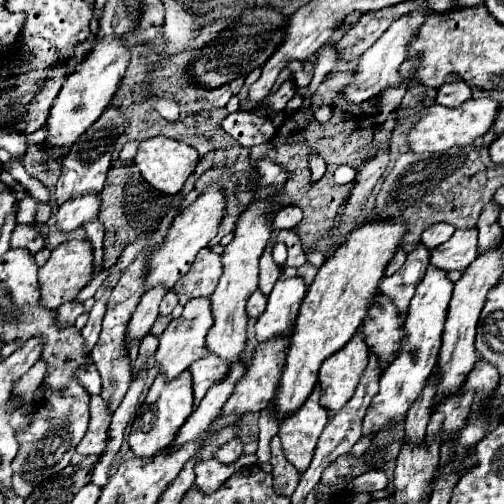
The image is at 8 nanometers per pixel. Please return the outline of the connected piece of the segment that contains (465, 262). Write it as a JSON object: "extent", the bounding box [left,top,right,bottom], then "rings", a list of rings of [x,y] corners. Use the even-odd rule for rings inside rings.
{"extent":[430,229,478,271],"rings":[[[456,229],[450,241],[446,241],[442,247],[436,247],[434,253],[430,253],[430,259],[436,267],[442,267],[446,271],[458,269],[464,271],[474,259],[478,257],[478,229]]]}

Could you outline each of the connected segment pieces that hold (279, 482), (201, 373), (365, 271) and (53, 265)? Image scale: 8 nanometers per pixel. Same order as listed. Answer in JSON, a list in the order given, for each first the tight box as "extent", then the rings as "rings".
[{"extent":[270,435,300,495],"rings":[[[276,435],[270,443],[272,449],[272,479],[274,479],[274,491],[278,495],[292,495],[298,481],[300,481],[300,473],[286,461],[286,457],[282,455],[282,445],[280,445],[280,437]]]},{"extent":[190,353,230,407],"rings":[[[208,353],[204,359],[198,359],[190,365],[190,373],[194,379],[194,407],[198,407],[198,403],[214,383],[220,383],[228,377],[228,371],[230,363],[214,353]]]},{"extent":[272,221,406,421],"rings":[[[368,221],[358,227],[346,241],[346,245],[338,247],[338,251],[334,251],[334,255],[320,267],[302,301],[300,315],[296,317],[282,381],[272,403],[278,421],[294,415],[294,411],[298,411],[306,403],[318,381],[322,361],[340,351],[356,335],[358,323],[362,323],[362,319],[366,317],[366,303],[374,299],[384,277],[386,263],[398,251],[398,239],[402,239],[402,231],[406,231],[402,223]]]},{"extent":[38,239,94,309],"rings":[[[68,239],[62,245],[58,245],[48,263],[38,271],[40,291],[42,291],[42,305],[50,309],[58,309],[62,303],[72,301],[90,281],[94,273],[94,253],[92,243],[88,239]]]}]

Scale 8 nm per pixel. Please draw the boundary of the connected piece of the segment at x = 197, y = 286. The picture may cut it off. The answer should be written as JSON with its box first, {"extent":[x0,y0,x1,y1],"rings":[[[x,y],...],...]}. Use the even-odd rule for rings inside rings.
{"extent":[172,247,222,305],"rings":[[[208,247],[200,249],[190,271],[178,279],[178,283],[172,287],[174,293],[178,291],[178,299],[182,305],[194,297],[210,297],[214,293],[214,287],[222,275],[222,263],[220,255],[212,253]]]}

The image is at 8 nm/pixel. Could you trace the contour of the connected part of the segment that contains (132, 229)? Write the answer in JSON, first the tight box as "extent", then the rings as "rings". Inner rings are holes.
{"extent":[98,165,172,269],"rings":[[[124,165],[124,167],[112,167],[108,171],[108,179],[106,179],[106,185],[104,185],[100,197],[102,197],[102,205],[100,205],[98,219],[106,227],[102,269],[110,269],[116,265],[118,257],[122,255],[122,251],[128,243],[136,241],[140,235],[148,235],[150,231],[154,231],[158,227],[158,223],[170,209],[172,195],[164,195],[164,193],[152,189],[142,179],[136,165]]]}

